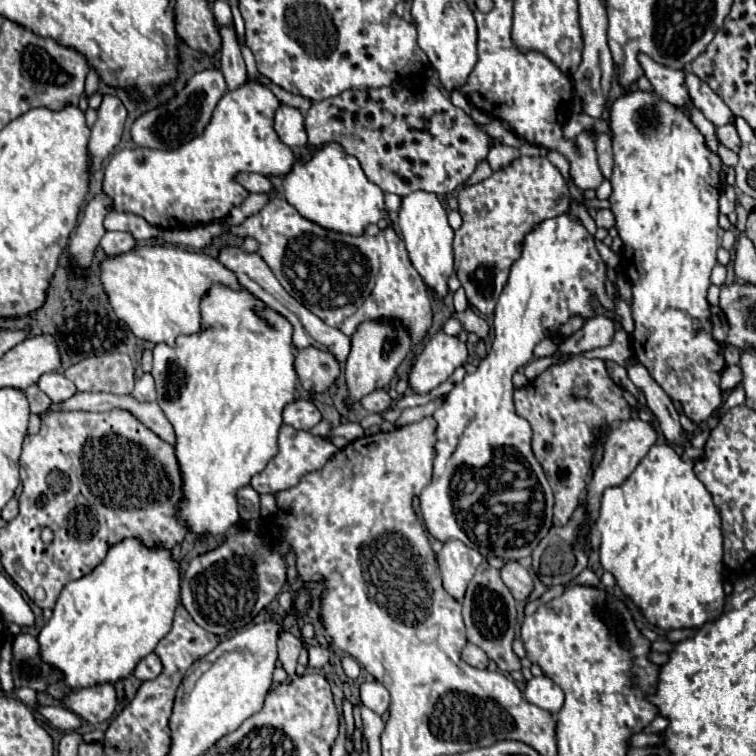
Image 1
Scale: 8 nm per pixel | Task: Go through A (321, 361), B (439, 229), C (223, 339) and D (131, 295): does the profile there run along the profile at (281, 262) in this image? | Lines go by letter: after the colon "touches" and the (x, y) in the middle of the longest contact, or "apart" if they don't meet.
A: apart
B: touches (411, 260)
C: apart
D: touches (177, 245)

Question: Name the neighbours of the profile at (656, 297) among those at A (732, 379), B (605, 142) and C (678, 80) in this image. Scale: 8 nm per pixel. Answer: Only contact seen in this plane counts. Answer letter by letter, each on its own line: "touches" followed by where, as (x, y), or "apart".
A: touches (719, 382)
B: touches (613, 158)
C: touches (671, 104)

